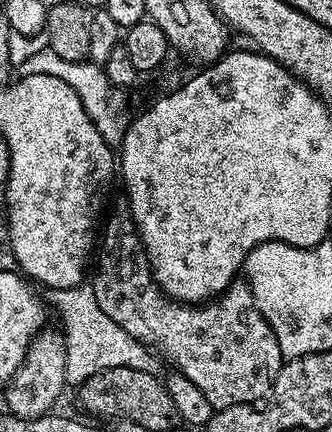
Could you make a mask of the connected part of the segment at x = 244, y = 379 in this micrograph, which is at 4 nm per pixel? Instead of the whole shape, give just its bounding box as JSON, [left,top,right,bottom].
[90,198,282,411]

